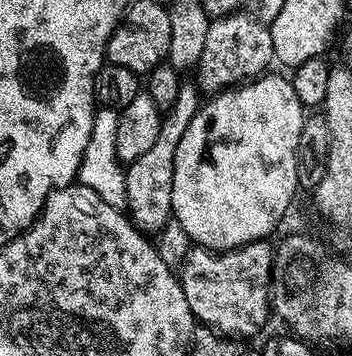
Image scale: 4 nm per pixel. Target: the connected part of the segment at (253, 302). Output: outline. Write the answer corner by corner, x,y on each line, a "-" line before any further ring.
268,241
248,243
219,253
193,246
178,271
193,320
225,337
258,334
268,315
270,319
273,258
274,247

